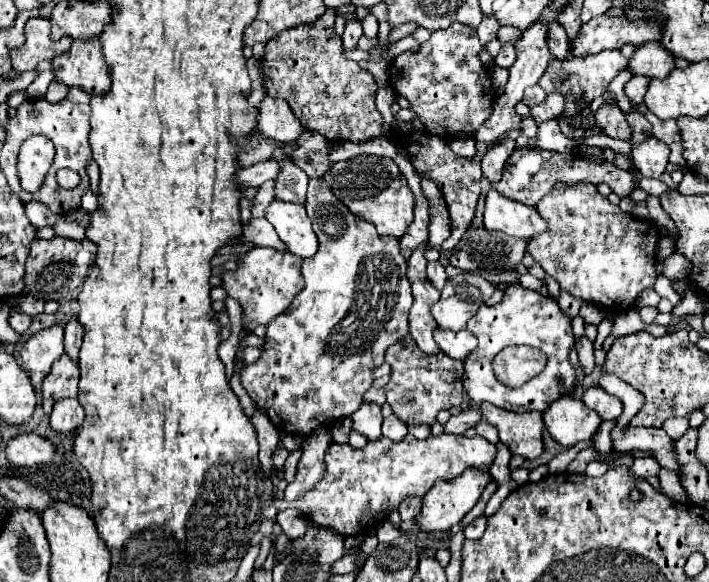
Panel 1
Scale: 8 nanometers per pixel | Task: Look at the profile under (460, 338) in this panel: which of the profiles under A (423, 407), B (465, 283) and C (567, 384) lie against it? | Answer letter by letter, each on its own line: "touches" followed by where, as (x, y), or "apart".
A: touches (450, 355)
B: touches (450, 330)
C: touches (476, 340)

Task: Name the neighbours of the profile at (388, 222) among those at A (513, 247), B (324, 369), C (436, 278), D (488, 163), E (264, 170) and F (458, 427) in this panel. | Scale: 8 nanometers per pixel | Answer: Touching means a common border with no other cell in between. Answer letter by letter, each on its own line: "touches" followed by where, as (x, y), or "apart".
A: apart
B: touches (357, 215)
C: apart
D: apart
E: apart
F: apart

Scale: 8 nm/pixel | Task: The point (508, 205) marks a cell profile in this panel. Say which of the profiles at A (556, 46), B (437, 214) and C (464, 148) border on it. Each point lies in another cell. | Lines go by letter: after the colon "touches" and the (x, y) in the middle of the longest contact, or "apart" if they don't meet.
A: apart
B: apart
C: apart

